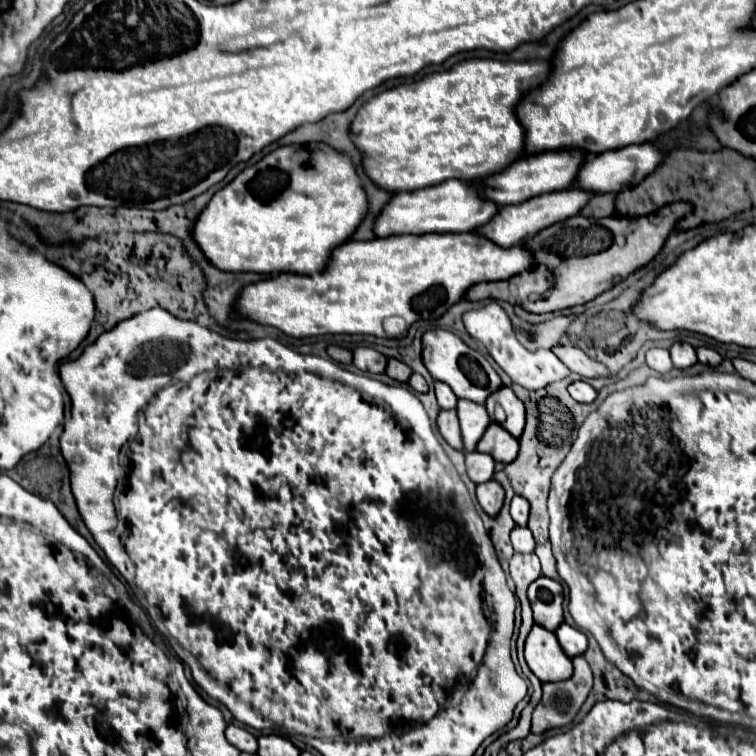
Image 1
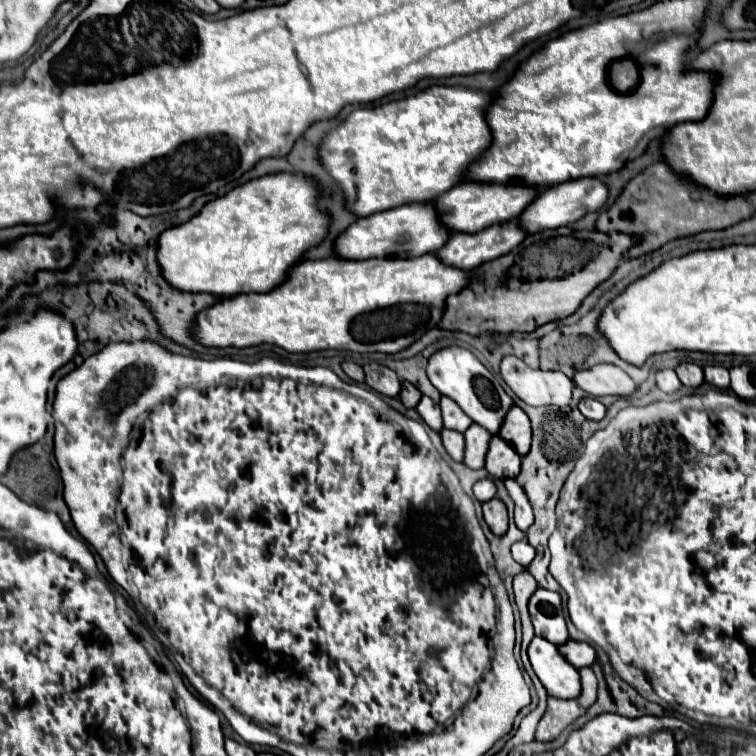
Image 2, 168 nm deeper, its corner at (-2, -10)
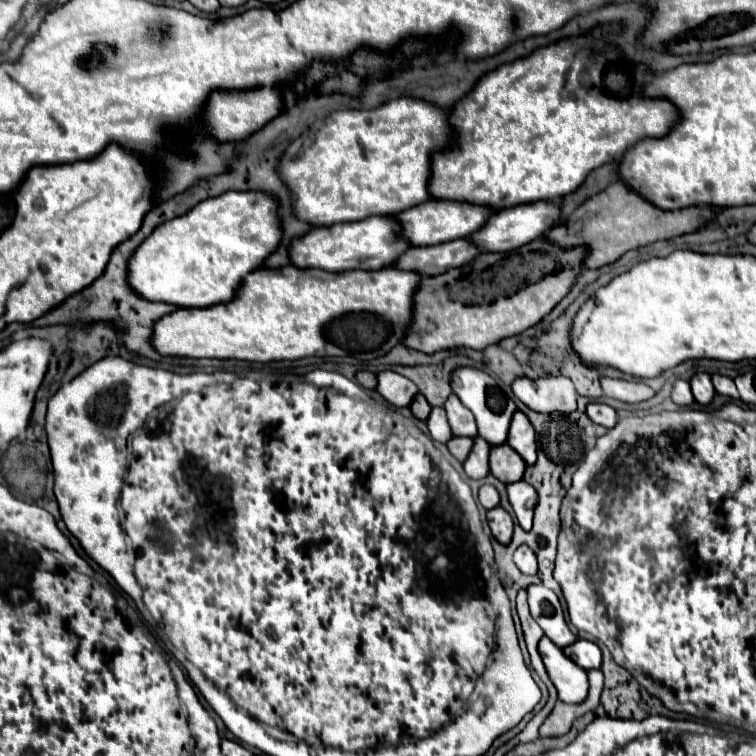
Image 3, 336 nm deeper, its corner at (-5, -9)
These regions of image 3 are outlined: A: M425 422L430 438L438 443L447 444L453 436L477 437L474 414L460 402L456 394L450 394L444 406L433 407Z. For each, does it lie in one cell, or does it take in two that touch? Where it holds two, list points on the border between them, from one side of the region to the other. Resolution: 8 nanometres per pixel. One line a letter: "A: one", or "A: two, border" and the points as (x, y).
A: two, border (443, 406), (447, 423), (453, 435)

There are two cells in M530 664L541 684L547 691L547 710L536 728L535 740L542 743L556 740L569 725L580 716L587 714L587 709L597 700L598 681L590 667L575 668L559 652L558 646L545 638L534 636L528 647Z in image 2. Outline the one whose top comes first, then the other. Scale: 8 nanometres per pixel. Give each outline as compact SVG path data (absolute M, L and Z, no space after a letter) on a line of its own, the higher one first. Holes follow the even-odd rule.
M534 636L528 647L530 664L548 696L570 699L581 693L578 668L573 667L559 652L558 646L545 638Z
M590 667L578 669L581 681L581 693L575 698L561 699L554 696L547 698L547 710L536 728L535 740L542 743L556 740L569 725L580 716L587 714L587 709L597 700L598 681Z

